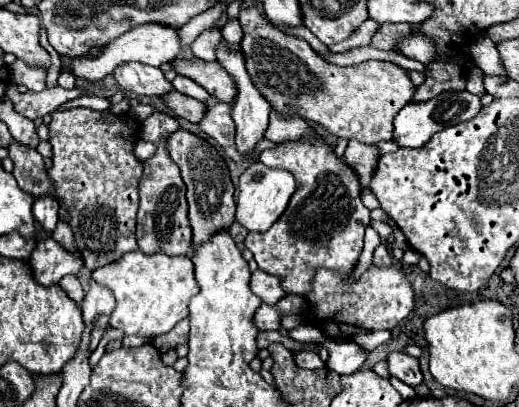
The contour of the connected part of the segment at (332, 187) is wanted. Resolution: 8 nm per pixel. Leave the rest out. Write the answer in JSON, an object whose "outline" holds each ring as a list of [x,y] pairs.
{"outline":[[[317,136],[315,144],[305,140],[279,144],[275,150],[261,154],[259,160],[269,168],[291,172],[297,180],[297,192],[289,200],[277,226],[271,226],[265,234],[249,232],[245,238],[245,248],[253,252],[259,268],[277,276],[287,294],[297,296],[311,294],[313,276],[319,268],[351,274],[363,250],[365,228],[371,220],[371,212],[361,202],[355,174],[341,164],[321,136]]]}

